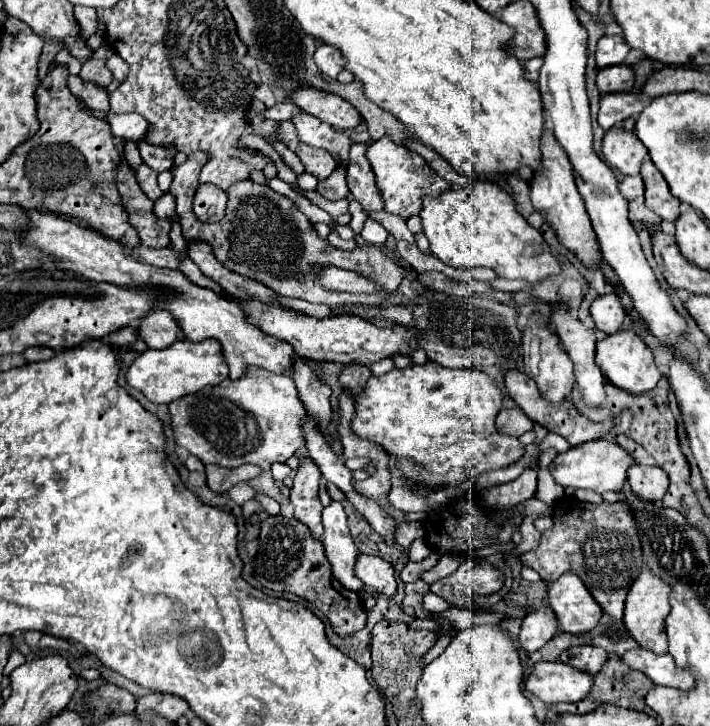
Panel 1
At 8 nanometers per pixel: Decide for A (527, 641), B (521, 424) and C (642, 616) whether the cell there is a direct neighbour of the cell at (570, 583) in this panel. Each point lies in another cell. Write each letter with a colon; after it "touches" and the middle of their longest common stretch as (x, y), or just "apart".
A: touches (553, 614)
B: apart
C: apart

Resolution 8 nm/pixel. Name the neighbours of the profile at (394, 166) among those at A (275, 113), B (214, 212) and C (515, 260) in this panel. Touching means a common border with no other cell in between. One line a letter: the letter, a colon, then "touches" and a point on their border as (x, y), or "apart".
A: apart
B: apart
C: touches (431, 195)

